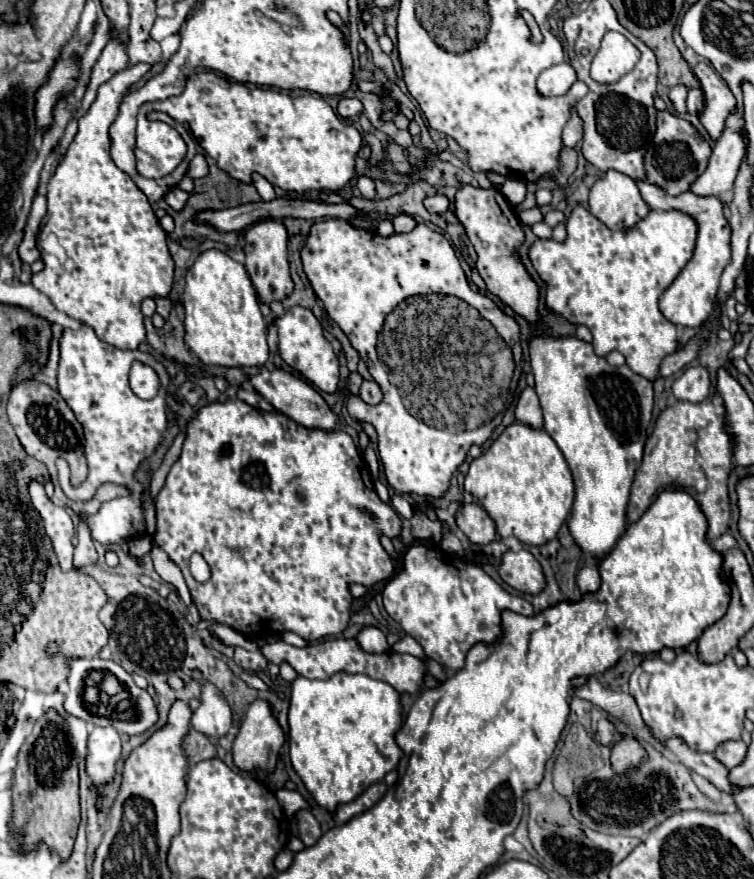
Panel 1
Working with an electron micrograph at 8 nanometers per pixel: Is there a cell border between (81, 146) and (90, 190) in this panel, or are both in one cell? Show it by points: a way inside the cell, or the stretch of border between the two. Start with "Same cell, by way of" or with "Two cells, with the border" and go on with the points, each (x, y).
Same cell, by way of (85, 169)

